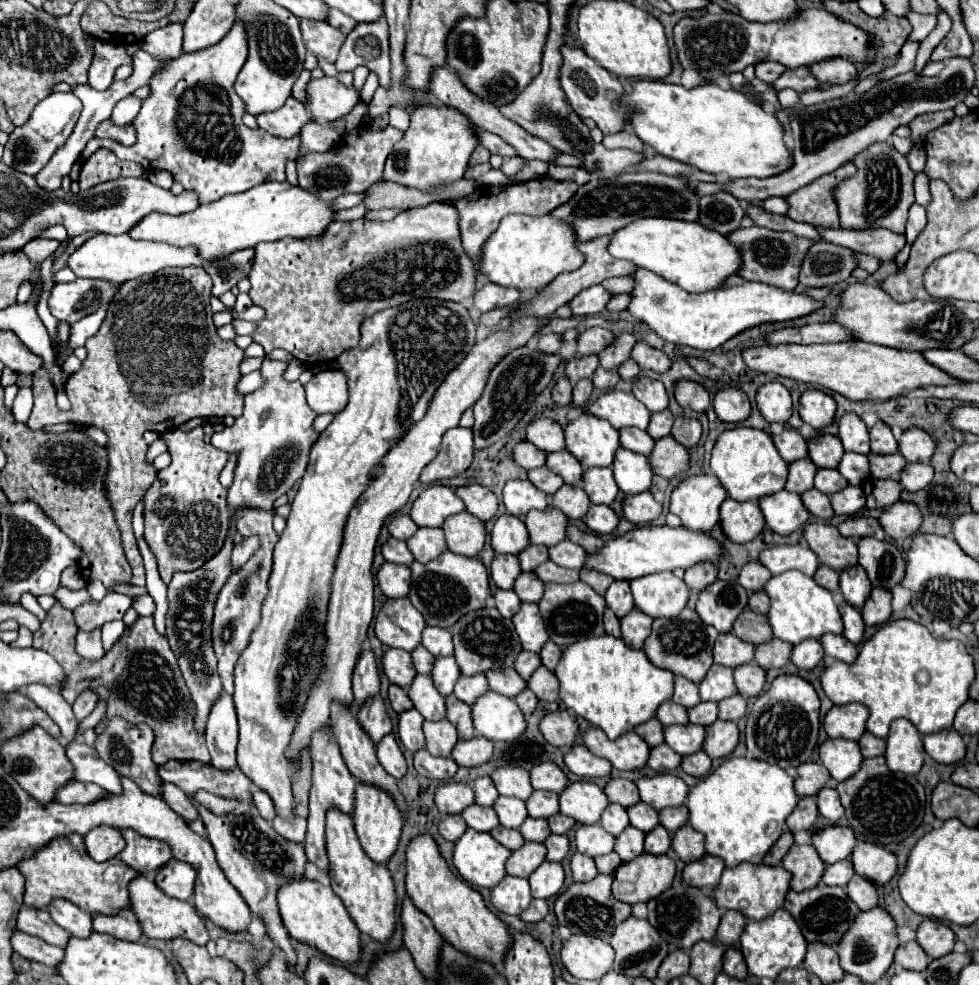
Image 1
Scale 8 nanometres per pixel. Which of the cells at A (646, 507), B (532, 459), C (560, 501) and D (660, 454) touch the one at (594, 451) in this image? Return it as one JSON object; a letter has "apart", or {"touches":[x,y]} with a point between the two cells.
{"A":"apart","B":"apart","C":"apart","D":"apart"}

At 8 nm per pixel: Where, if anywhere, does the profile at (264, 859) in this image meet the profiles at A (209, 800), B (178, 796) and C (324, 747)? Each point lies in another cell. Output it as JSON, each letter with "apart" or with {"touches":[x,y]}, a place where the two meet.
{"A":{"touches":[211,811]},"B":{"touches":[196,809]},"C":{"touches":[305,854]}}

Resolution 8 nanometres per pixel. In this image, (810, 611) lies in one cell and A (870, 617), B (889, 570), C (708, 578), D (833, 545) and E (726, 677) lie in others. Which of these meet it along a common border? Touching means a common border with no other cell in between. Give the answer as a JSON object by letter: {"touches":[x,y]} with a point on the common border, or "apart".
{"A":"apart","B":"apart","C":"apart","D":"apart","E":"apart"}

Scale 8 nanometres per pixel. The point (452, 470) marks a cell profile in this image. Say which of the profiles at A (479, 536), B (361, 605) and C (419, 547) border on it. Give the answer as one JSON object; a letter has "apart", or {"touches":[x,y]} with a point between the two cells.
{"A":"apart","B":{"touches":[437,452]},"C":"apart"}

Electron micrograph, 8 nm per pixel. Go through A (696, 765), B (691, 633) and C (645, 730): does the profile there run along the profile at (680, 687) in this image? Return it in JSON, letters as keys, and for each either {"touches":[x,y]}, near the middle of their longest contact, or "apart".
{"A":"apart","B":{"touches":[687,679]},"C":"apart"}

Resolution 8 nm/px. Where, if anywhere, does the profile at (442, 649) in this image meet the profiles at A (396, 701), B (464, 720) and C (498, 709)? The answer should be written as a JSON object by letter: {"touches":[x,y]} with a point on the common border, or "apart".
{"A":"apart","B":"apart","C":"apart"}

